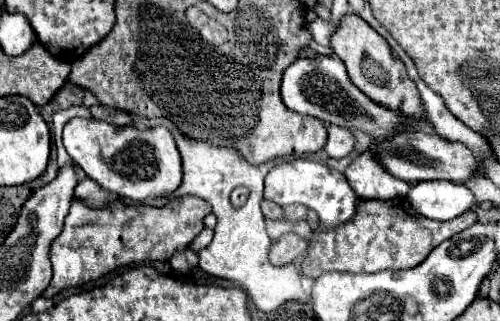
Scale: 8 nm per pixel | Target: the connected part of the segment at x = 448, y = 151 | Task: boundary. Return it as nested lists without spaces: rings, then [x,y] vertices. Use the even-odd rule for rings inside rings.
[[[424,130],[404,132],[394,140],[378,146],[376,152],[378,160],[390,174],[410,184],[422,180],[448,180],[464,184],[472,176],[476,176],[476,158],[472,158],[472,150],[468,150],[468,146],[460,146],[460,142],[448,142],[434,132],[424,132]]]

